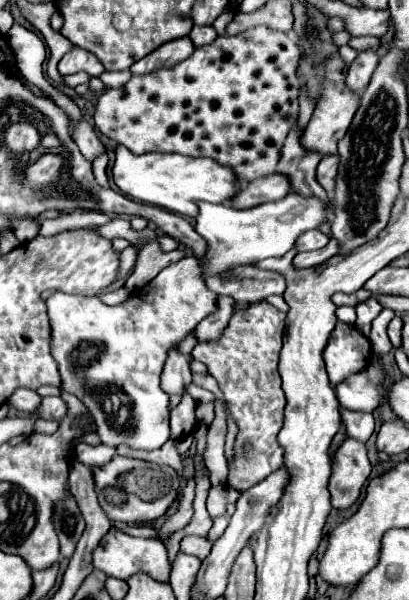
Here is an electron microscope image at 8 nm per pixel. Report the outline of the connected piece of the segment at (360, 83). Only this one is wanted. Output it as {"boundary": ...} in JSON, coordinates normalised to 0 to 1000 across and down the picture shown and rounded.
{"boundary":[[[880,85],[875,95],[866,98],[866,105],[861,105],[856,115],[851,115],[846,145],[851,145],[861,155],[885,158],[885,152],[890,152],[895,142],[905,138],[905,128],[910,128],[919,108],[924,108],[924,92],[919,92],[919,85]]]}

